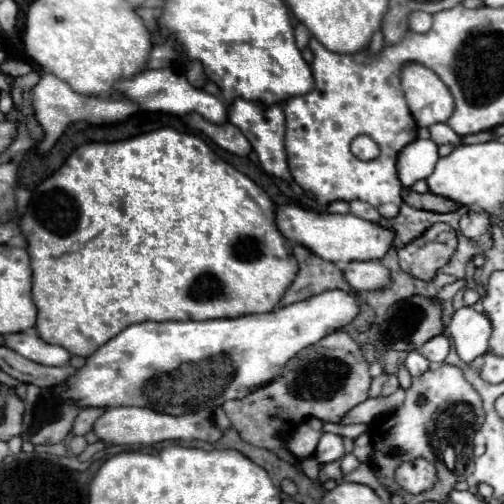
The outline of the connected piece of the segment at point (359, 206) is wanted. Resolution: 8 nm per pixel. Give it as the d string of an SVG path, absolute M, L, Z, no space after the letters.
M352 201L350 203L350 213L356 215L356 217L360 217L360 219L372 221L372 223L380 221L380 213L376 213L376 209L372 209L372 205L368 205L364 201Z

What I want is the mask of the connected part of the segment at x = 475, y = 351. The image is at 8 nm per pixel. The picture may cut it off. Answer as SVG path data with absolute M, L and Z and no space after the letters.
M472 307L458 309L448 325L448 335L454 341L454 349L464 363L474 361L476 357L488 351L488 337L492 325L484 313L474 311Z

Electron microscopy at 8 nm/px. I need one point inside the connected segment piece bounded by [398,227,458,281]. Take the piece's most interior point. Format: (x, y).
(422, 258)

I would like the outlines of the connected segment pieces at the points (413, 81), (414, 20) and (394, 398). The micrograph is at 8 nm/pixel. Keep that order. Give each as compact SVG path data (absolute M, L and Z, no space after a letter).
M404 63L402 69L400 69L400 83L402 83L402 91L406 95L406 101L408 101L408 107L418 123L418 127L428 127L428 125L434 125L436 121L444 123L448 121L448 117L452 115L454 111L454 99L452 99L452 93L448 91L448 87L440 81L440 77L424 67L422 63Z
M412 11L408 15L408 25L416 33L426 33L432 27L432 15L424 11Z
M398 387L390 397L376 397L376 399L366 399L362 403L358 403L356 407L352 407L344 417L342 417L342 425L350 425L350 423L372 423L378 415L382 413L392 413L396 411L404 401L404 389Z

